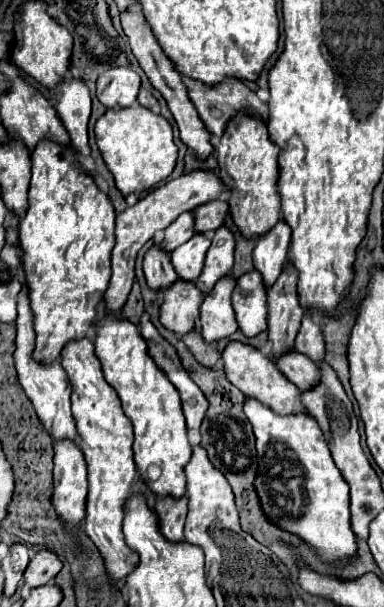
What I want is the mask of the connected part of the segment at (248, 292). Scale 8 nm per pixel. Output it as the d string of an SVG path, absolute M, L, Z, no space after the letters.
M250 271L238 279L232 305L244 335L254 337L268 327L268 289L258 271Z

